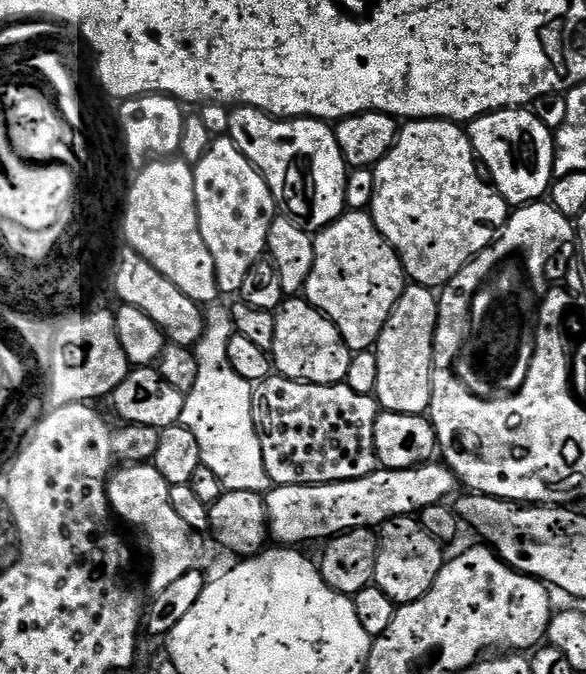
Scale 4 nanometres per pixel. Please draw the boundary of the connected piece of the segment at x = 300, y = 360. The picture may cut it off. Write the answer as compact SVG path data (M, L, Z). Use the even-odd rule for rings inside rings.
M285 298L276 309L272 362L275 371L291 380L307 384L342 384L347 381L352 351L346 346L338 326L304 298Z

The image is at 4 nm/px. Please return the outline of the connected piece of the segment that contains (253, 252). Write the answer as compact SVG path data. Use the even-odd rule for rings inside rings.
M229 135L213 139L210 150L206 150L206 158L202 158L202 162L194 165L192 173L202 242L206 242L206 248L210 250L216 263L220 291L224 294L239 293L242 282L246 282L246 274L250 274L250 270L257 262L265 259L270 226L278 215L278 205L264 176L252 165L250 158L246 158L246 154L238 150L238 146Z

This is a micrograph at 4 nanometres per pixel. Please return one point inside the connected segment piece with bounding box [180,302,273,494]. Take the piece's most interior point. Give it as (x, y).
(218, 410)

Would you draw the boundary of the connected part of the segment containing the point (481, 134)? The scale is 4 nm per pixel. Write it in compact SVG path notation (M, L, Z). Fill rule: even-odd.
M527 107L487 112L471 121L466 131L479 163L486 169L496 191L502 193L509 205L540 202L549 195L554 179L552 171L556 157L556 138L553 129L547 128L535 112Z

